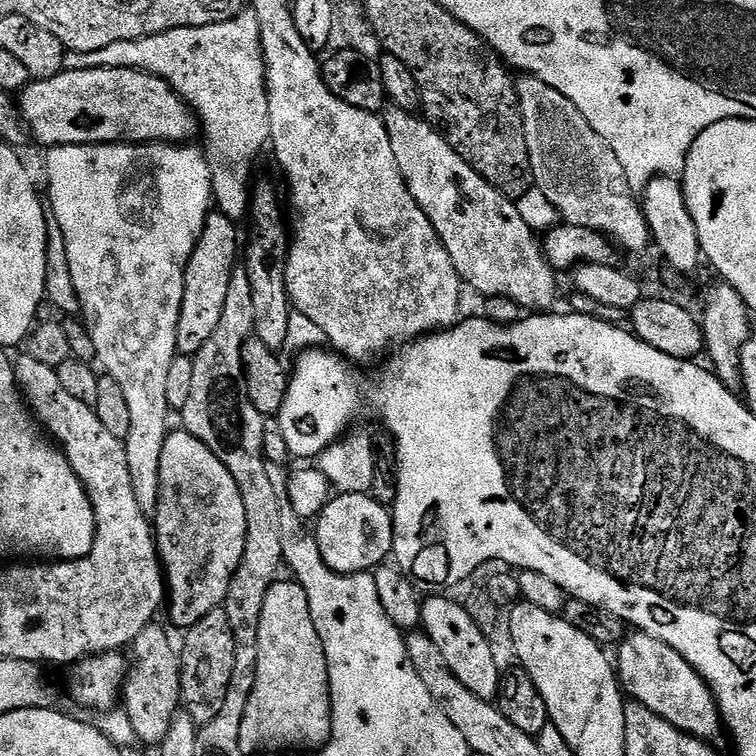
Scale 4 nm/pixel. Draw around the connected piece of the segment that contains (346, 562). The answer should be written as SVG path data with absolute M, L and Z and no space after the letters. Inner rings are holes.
M371 494L333 495L314 521L314 535L320 557L335 572L375 570L392 556L392 513Z

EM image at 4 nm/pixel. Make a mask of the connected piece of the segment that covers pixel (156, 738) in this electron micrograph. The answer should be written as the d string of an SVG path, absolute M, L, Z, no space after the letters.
M158 622L150 623L130 645L129 672L122 689L122 708L139 743L158 746L164 740L175 713L170 711L170 688L180 688L180 657L176 646Z

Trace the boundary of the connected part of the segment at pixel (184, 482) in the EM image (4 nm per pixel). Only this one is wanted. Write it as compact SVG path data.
M183 430L169 431L162 446L154 535L166 581L166 613L180 630L190 629L194 622L202 622L210 610L221 607L230 590L230 582L246 550L246 506L242 506L242 493L238 490L238 482L234 482L234 474L222 466L218 454L214 454L210 446L198 442L194 434Z

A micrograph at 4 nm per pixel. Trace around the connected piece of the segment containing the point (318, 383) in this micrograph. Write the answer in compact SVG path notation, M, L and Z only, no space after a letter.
M312 347L300 352L294 361L296 369L291 369L285 401L278 415L280 436L289 454L300 459L297 461L312 462L352 428L352 419L364 404L364 388L359 374L352 369L355 367L335 351Z

